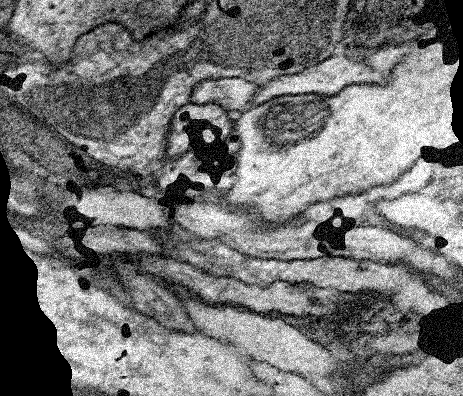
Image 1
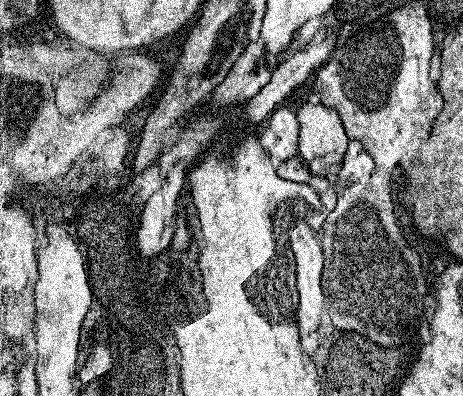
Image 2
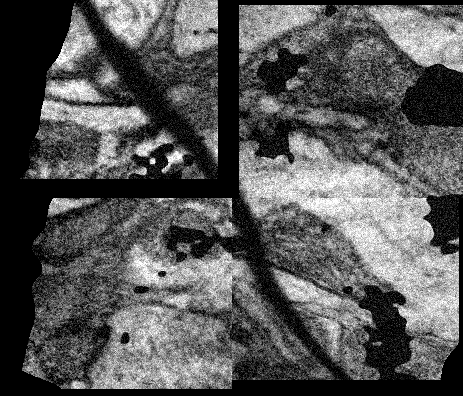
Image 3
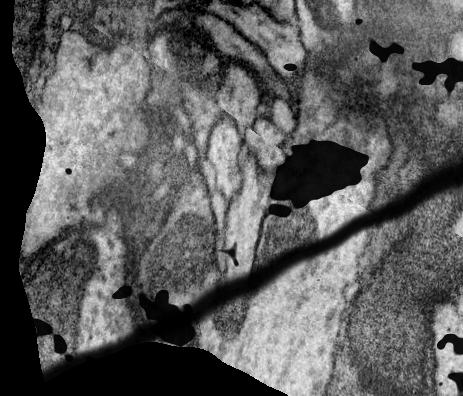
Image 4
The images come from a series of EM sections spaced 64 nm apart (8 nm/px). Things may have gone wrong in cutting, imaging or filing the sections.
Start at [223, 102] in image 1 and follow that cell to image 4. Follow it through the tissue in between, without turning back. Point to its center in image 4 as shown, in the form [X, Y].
[224, 144]

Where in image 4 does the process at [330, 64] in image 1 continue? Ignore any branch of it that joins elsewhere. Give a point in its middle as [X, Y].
[244, 220]

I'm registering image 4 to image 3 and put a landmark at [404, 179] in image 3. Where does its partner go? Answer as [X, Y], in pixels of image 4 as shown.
[357, 284]

